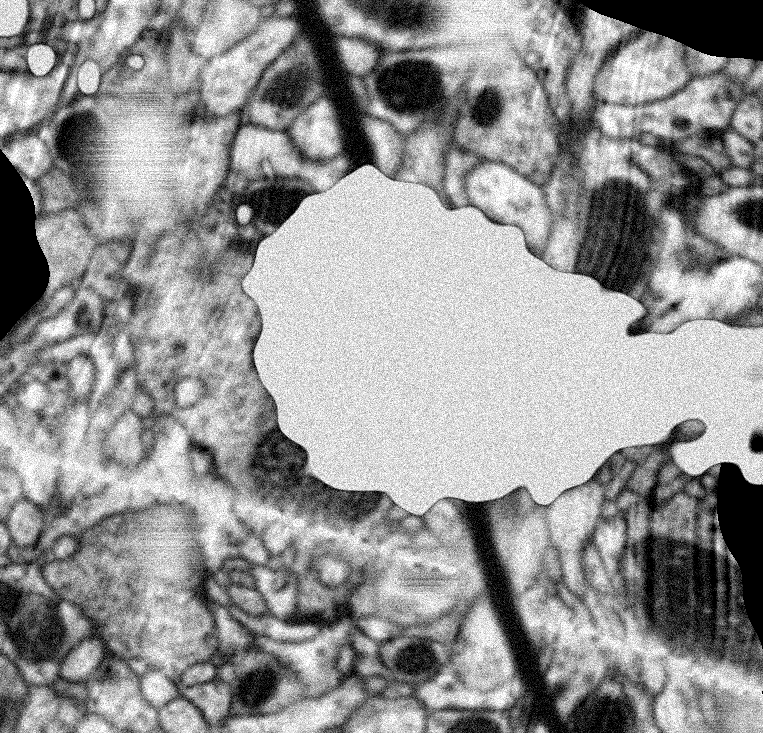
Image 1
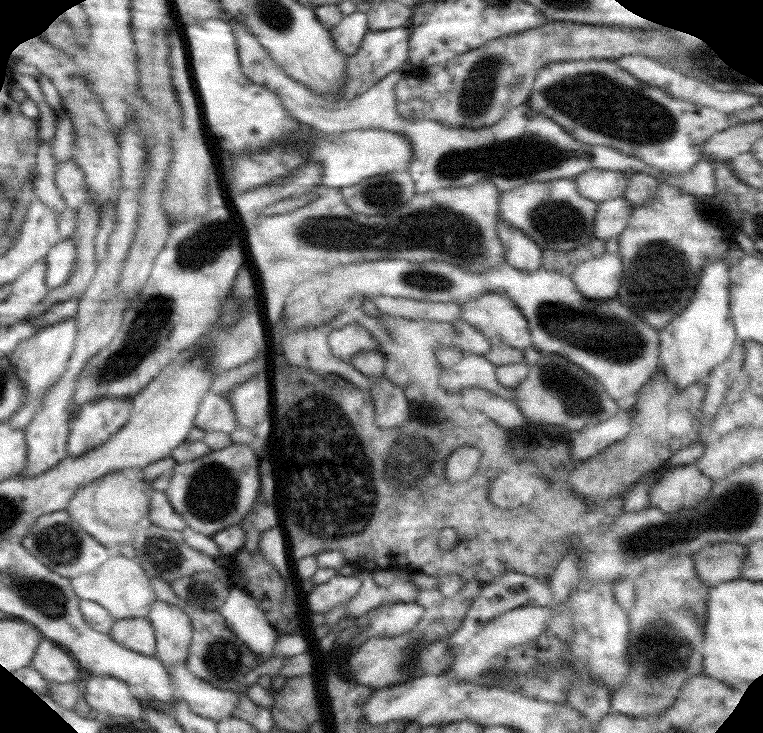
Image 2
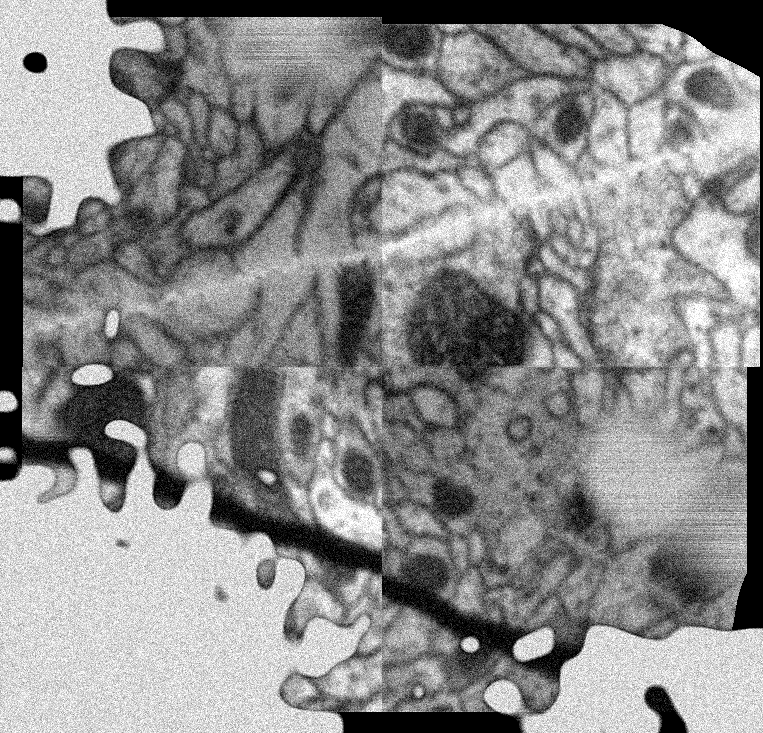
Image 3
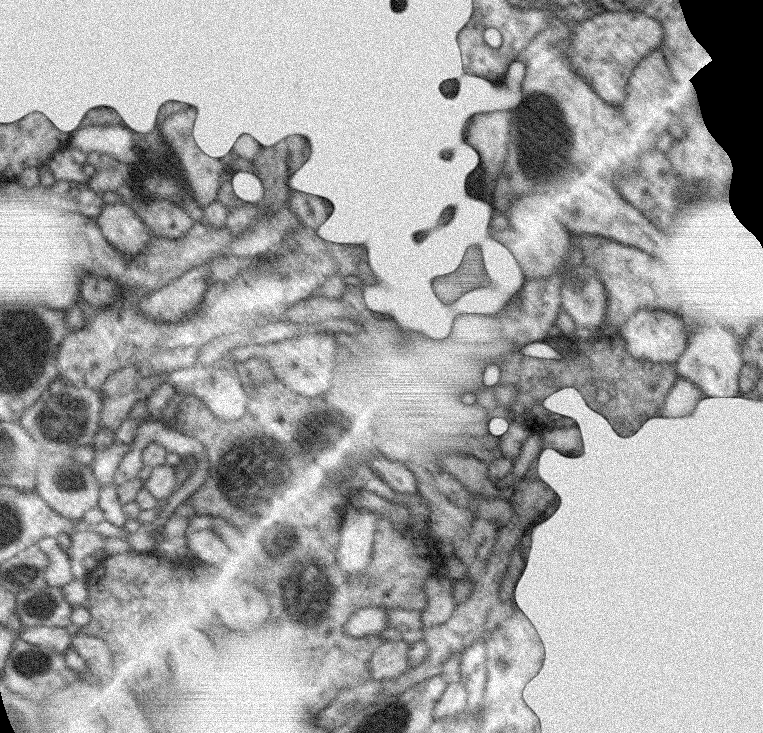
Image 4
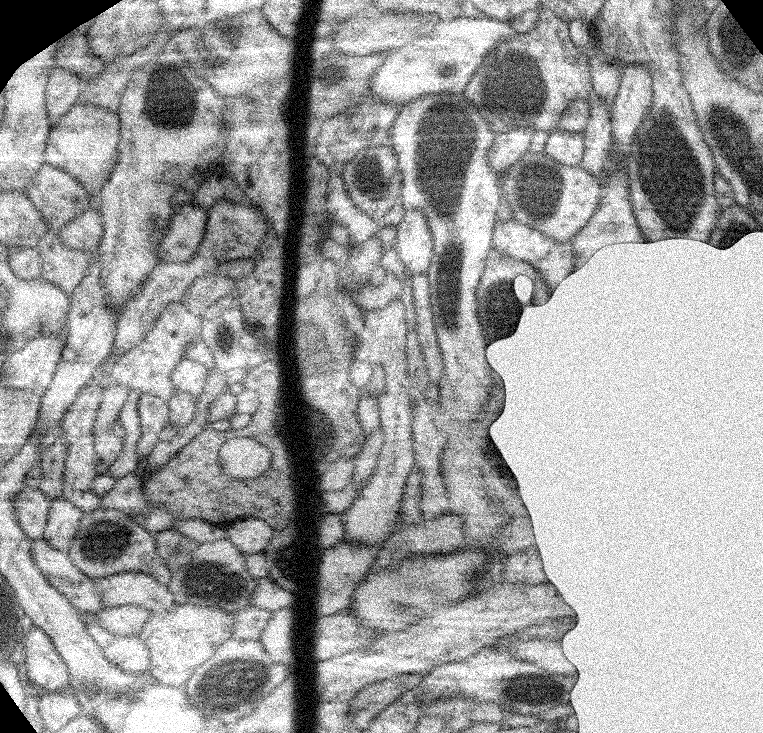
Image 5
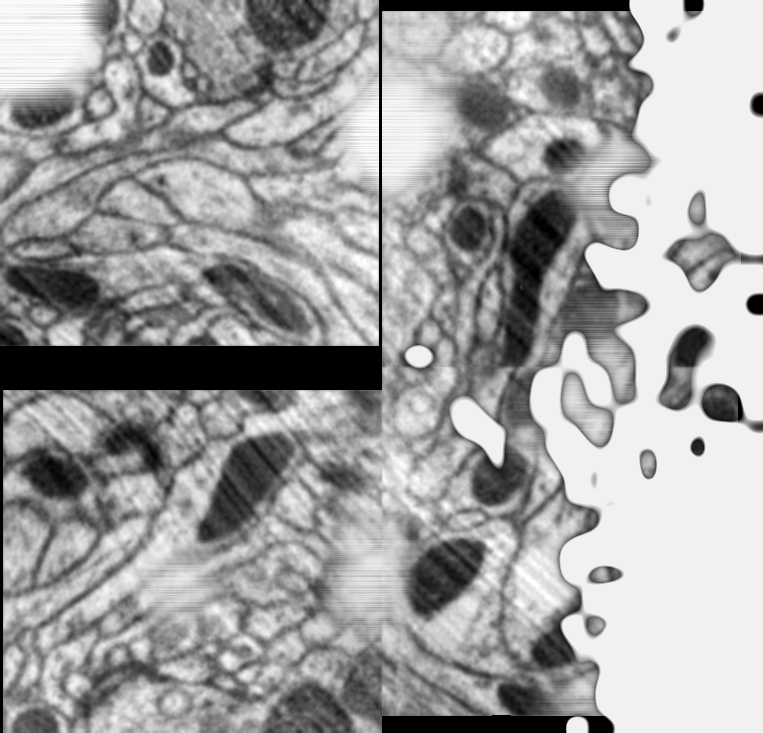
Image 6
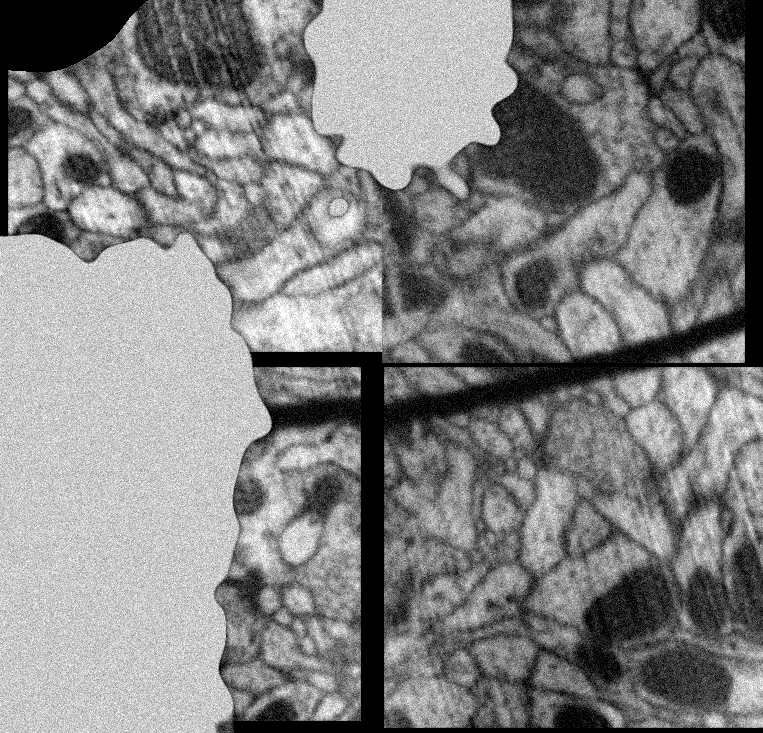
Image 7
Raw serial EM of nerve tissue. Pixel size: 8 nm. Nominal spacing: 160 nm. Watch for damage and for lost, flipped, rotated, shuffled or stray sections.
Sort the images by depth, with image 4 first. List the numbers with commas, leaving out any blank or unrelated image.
4, 7, 3, 1, 2, 5, 6

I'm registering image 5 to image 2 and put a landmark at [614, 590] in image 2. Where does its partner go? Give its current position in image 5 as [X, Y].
[243, 113]

